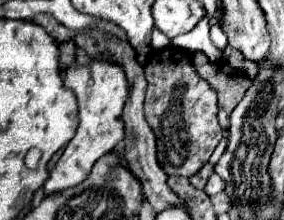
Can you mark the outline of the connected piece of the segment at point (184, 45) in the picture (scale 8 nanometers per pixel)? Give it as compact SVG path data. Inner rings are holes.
M204 16L193 30L175 37L171 41L171 44L187 52L200 51L204 53L211 62L218 62L222 58L222 51L213 45L209 32L209 18Z

